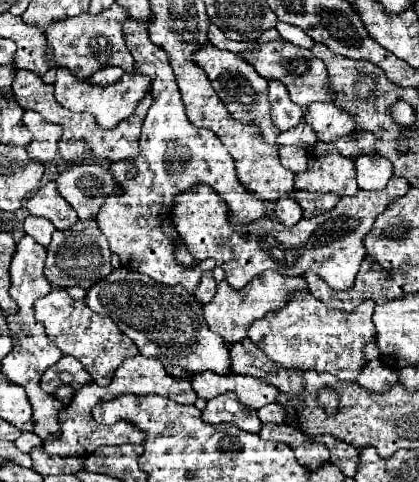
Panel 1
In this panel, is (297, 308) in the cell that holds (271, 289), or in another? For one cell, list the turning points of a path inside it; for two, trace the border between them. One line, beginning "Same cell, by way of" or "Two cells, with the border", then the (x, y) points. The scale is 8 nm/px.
Two cells, with the border (248, 338), (248, 329), (255, 320), (264, 318), (268, 313), (278, 312), (284, 305), (288, 304), (292, 293), (308, 291)

